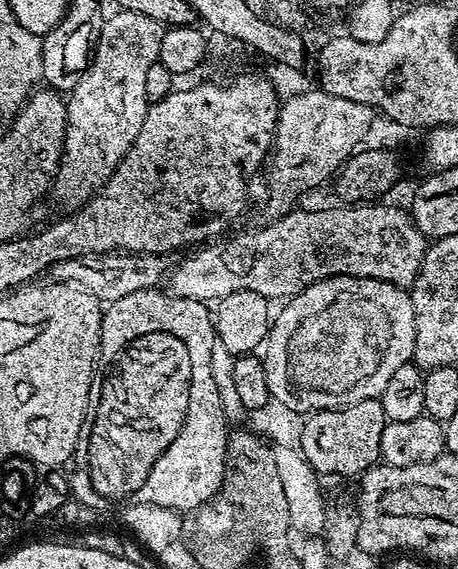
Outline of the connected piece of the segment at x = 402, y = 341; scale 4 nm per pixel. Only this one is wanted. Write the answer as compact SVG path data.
M339 276L337 278L325 278L323 281L309 285L300 293L293 295L270 321L268 332L263 342L256 348L264 364L267 388L270 399L285 404L294 412L309 415L325 410L345 409L351 404L357 404L362 400L380 399L383 389L391 380L392 373L401 368L403 364L412 361L415 344L415 320L412 295L402 286L387 284L386 281L371 280L369 277Z

